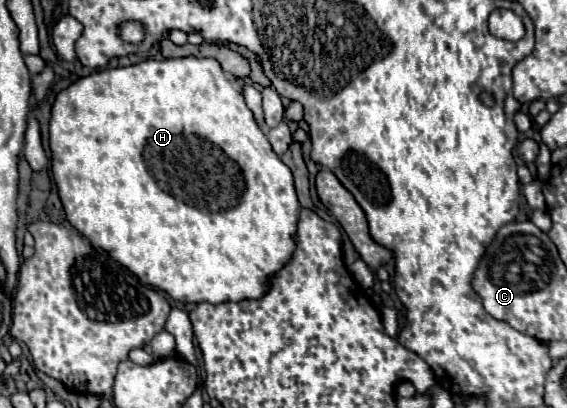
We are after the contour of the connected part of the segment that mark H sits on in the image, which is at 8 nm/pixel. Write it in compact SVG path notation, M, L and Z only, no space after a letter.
M170 58L170 60L144 60L126 68L112 68L80 78L56 96L50 118L50 148L52 148L52 174L58 186L62 206L68 222L90 240L92 246L106 250L116 262L134 272L140 282L164 290L178 302L242 302L260 300L270 290L270 280L294 252L294 234L298 226L300 202L294 190L294 178L290 168L274 154L262 128L256 124L252 110L246 106L244 96L228 80L224 70L214 58Z

